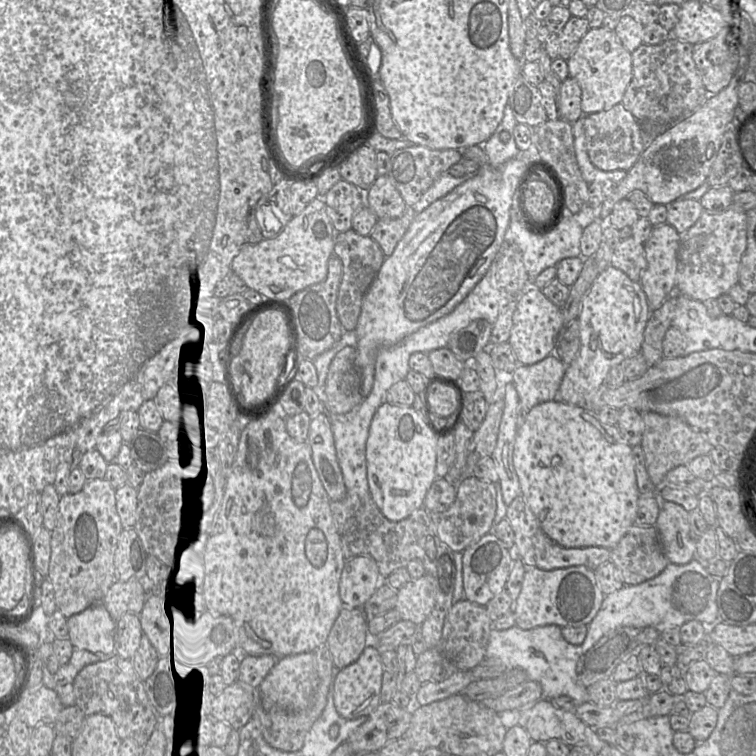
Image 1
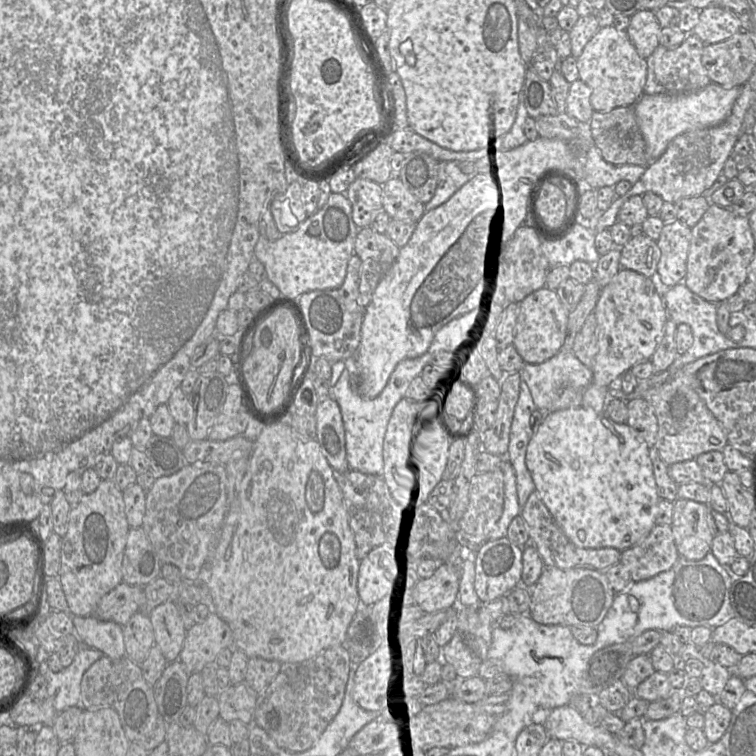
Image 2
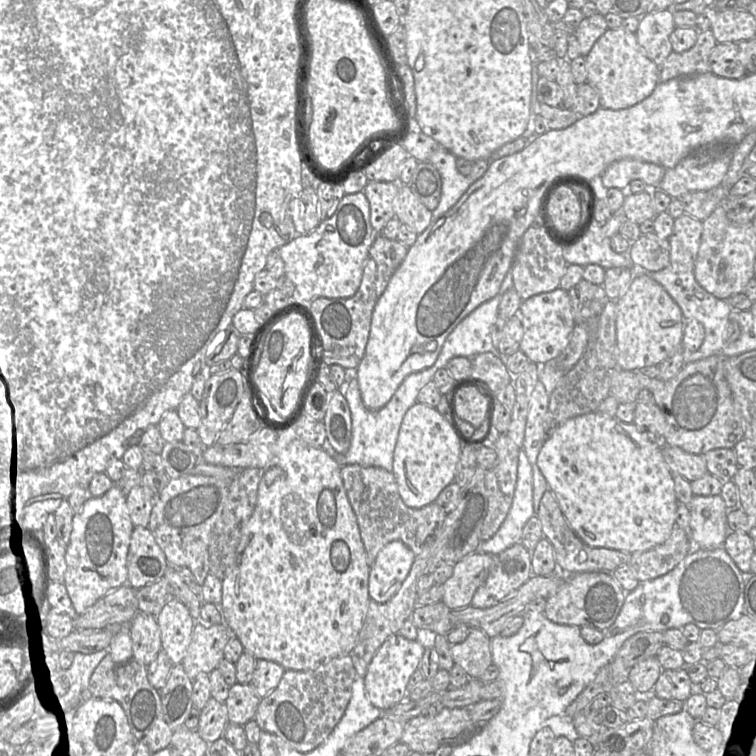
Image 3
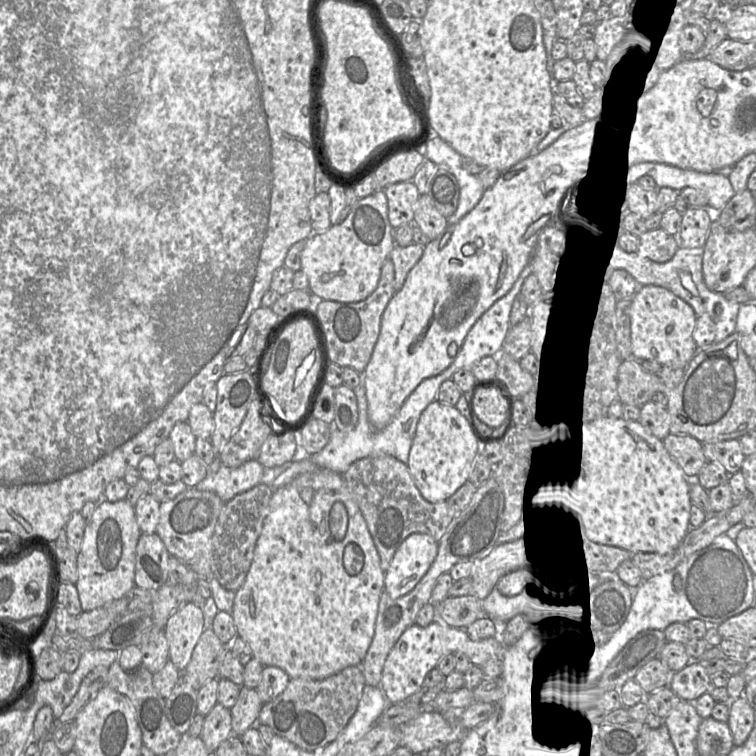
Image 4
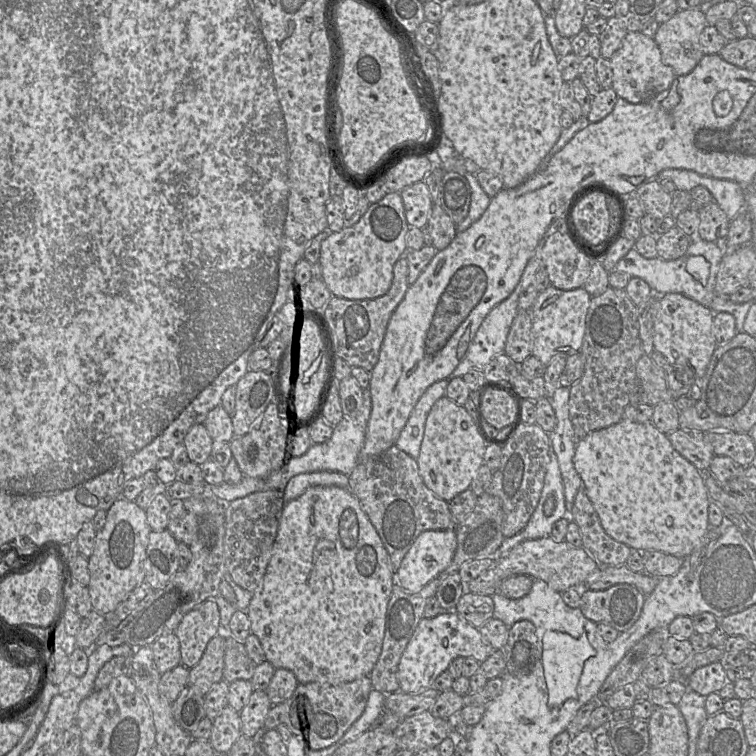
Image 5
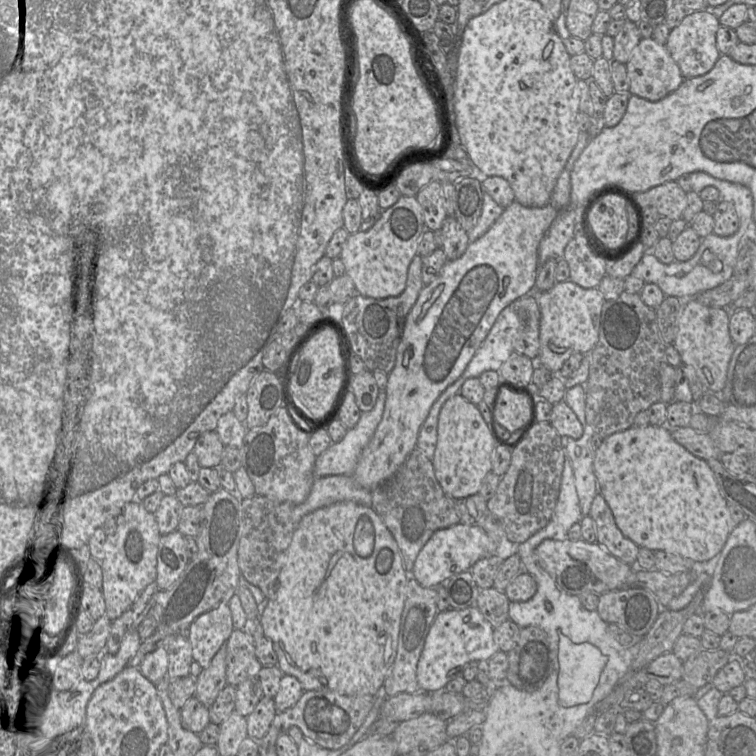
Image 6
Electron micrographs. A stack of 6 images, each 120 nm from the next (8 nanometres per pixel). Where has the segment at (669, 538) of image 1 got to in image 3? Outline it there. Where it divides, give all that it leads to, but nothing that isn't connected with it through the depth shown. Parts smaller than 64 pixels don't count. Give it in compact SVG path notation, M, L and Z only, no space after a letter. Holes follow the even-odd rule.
M720 495L715 496L694 496L687 504L690 511L689 537L693 548L713 550L723 547L725 539L733 533L727 525L728 509Z

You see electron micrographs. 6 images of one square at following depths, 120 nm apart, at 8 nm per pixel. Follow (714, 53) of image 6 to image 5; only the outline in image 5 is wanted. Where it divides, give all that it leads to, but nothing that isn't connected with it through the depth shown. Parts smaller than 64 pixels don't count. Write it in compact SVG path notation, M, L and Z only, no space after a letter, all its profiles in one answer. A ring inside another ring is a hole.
M701 8L679 10L667 22L660 24L654 41L661 51L663 62L672 68L676 76L690 73L704 56L699 39L706 26L705 12Z

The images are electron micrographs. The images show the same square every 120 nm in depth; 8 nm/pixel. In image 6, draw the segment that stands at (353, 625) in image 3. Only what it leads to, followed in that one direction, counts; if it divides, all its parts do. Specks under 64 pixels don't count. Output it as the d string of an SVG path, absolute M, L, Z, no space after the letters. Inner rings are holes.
M343 501L320 508L305 516L296 525L291 544L287 551L286 562L280 574L279 587L274 599L267 600L262 606L259 620L265 637L273 642L278 656L277 666L284 675L296 677L304 691L332 690L345 695L381 696L384 680L395 660L401 614L404 607L406 586L410 573L404 567L401 550L381 517L371 506L353 501Z

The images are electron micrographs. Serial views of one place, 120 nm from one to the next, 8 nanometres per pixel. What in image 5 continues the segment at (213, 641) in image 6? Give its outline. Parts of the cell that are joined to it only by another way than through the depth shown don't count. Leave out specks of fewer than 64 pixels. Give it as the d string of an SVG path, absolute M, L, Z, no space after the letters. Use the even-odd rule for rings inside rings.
M214 599L195 606L174 631L179 639L181 664L194 667L201 659L208 642L221 632L220 611Z

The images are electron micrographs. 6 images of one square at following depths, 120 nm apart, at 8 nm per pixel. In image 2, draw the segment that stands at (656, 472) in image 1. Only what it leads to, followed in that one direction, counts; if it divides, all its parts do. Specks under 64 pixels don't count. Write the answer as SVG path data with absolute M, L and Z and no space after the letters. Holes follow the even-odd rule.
M679 379L647 389L644 398L654 409L658 421L658 433L654 448L668 466L682 461L696 459L708 451L722 451L726 446L726 430L709 410L697 391L683 384Z

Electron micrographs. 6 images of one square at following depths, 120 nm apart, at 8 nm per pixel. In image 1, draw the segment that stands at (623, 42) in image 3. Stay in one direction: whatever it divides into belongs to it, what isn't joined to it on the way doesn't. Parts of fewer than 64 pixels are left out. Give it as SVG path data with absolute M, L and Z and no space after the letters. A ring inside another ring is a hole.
M604 27L590 28L567 60L567 64L569 77L575 79L581 88L581 110L584 115L606 111L620 104L633 77L631 53L624 48L614 30Z

